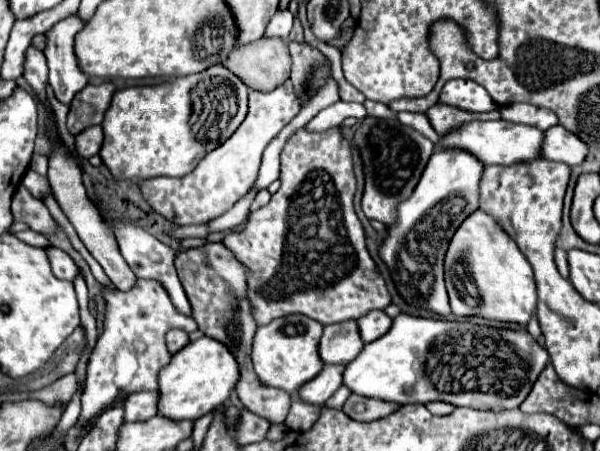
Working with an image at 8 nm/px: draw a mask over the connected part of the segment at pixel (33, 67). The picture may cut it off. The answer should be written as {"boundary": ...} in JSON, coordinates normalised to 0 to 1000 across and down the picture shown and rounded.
{"boundary":[[[50,100],[43,109],[40,126],[40,175],[50,184],[50,193],[77,220],[77,180],[80,180],[80,149],[77,149],[77,126],[73,113]]]}

